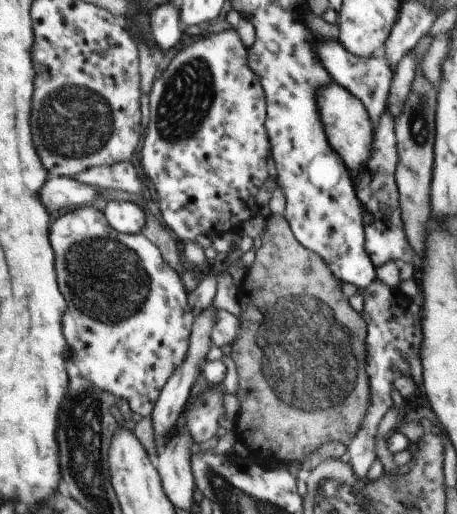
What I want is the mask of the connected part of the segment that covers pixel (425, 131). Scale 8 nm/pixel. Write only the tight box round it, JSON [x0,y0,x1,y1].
[394,31,436,255]

